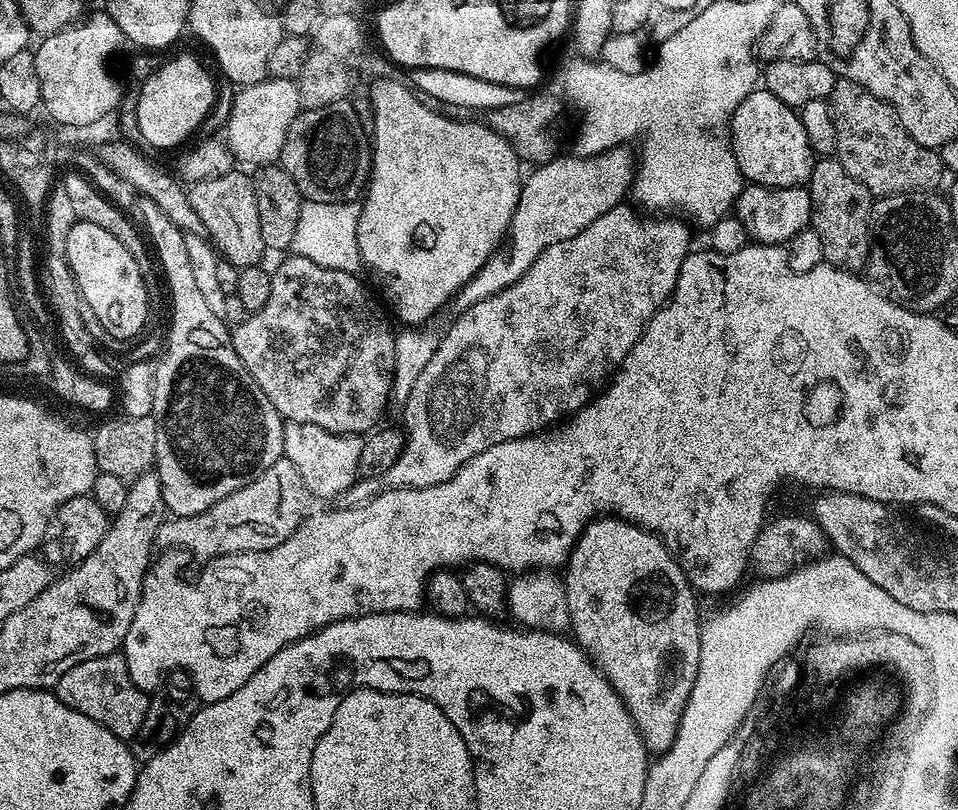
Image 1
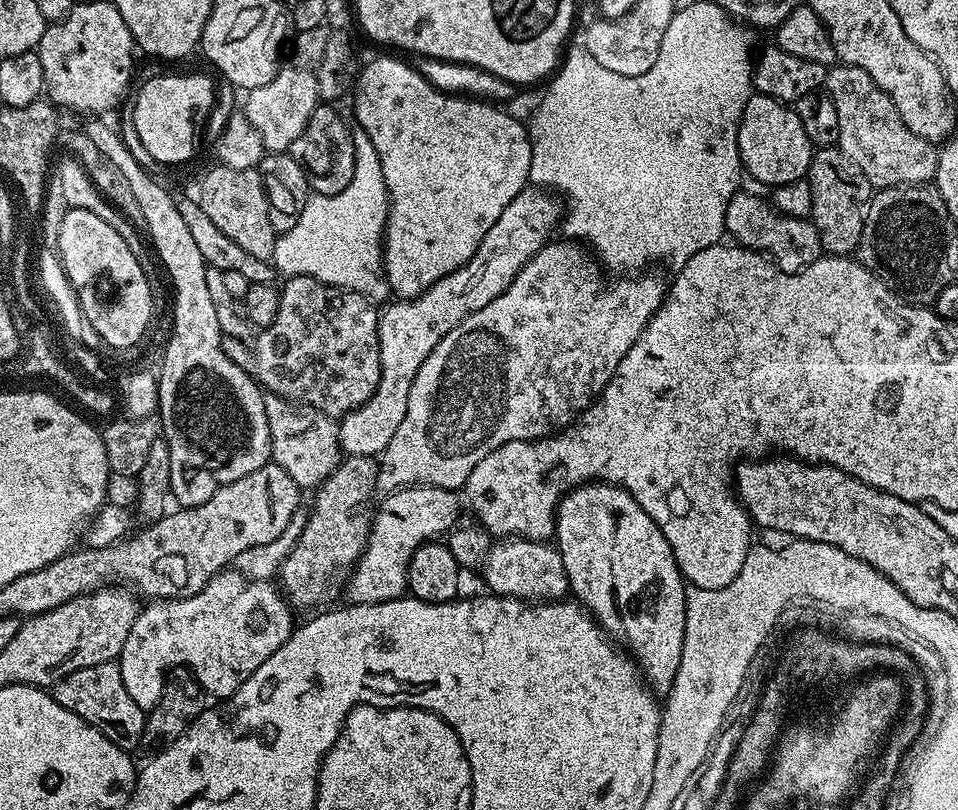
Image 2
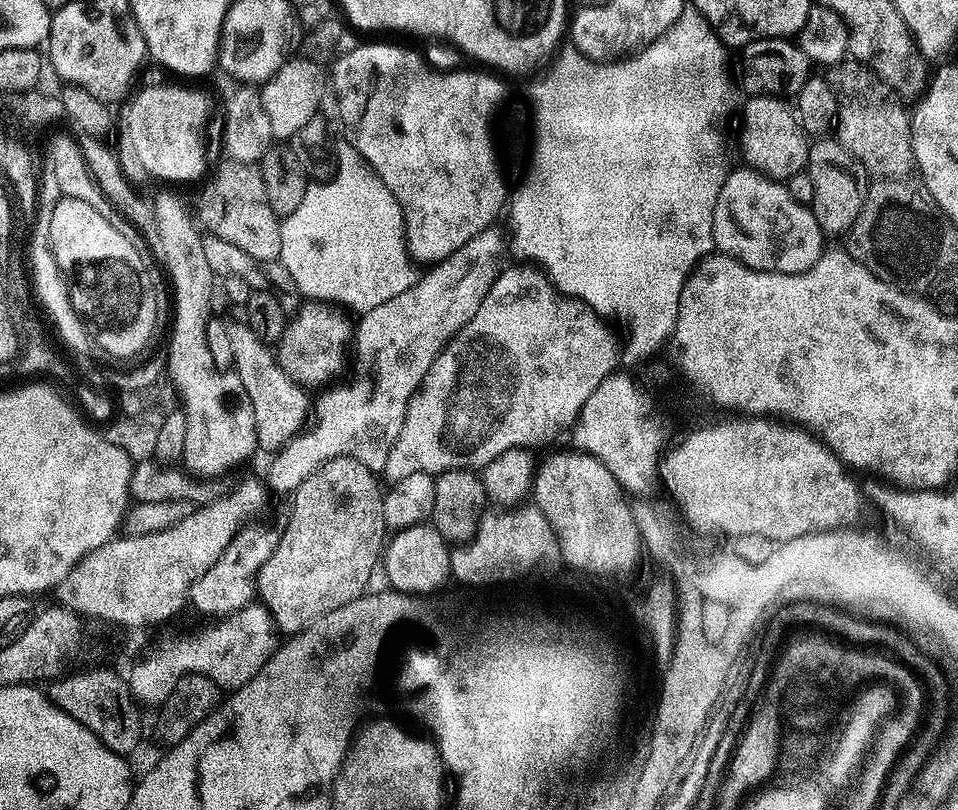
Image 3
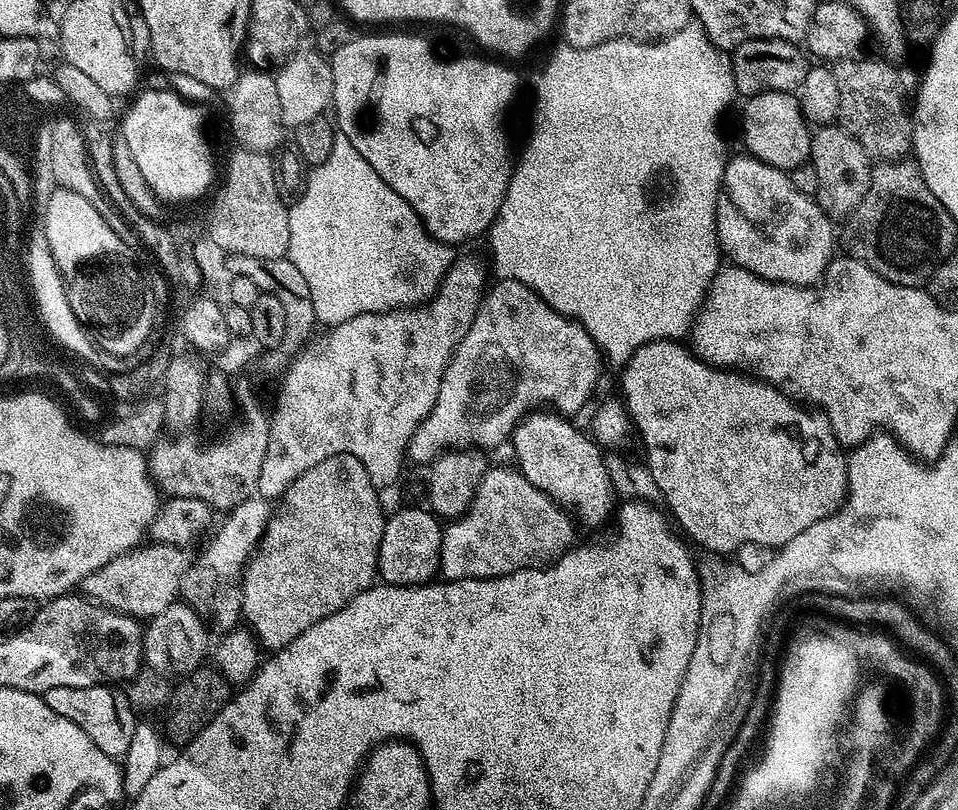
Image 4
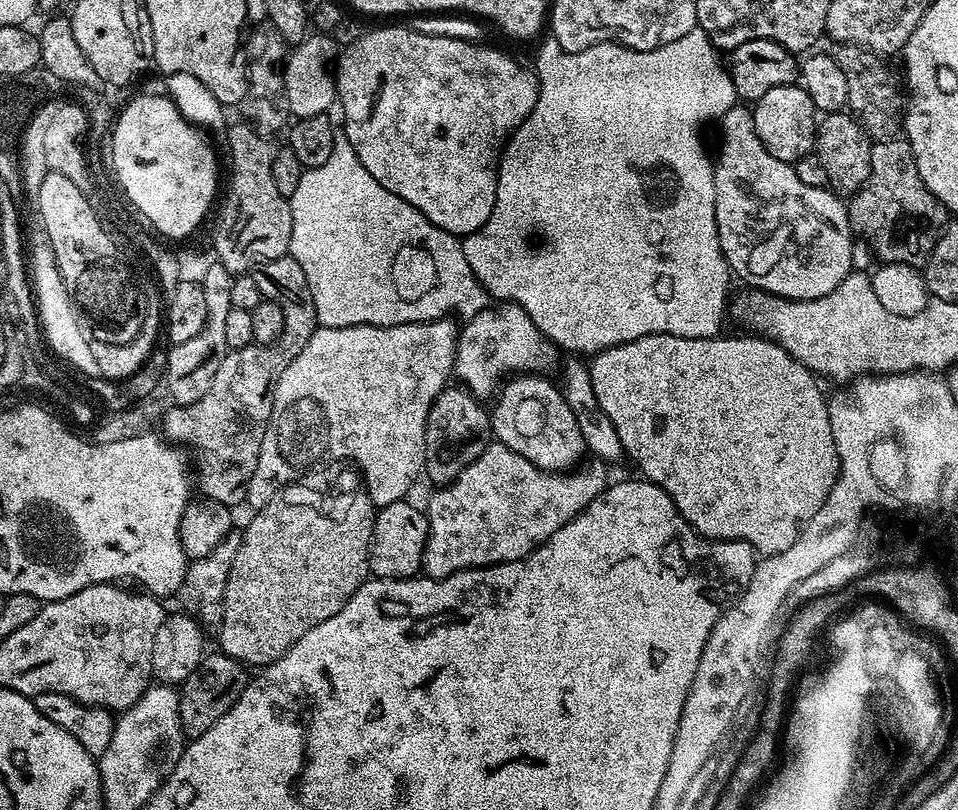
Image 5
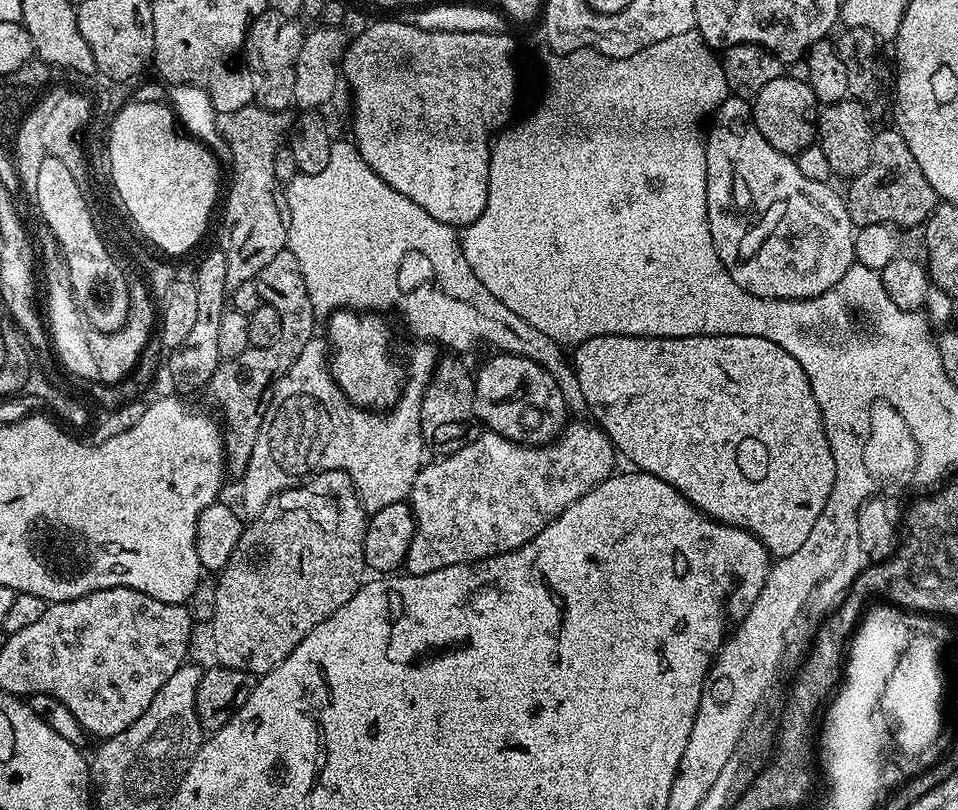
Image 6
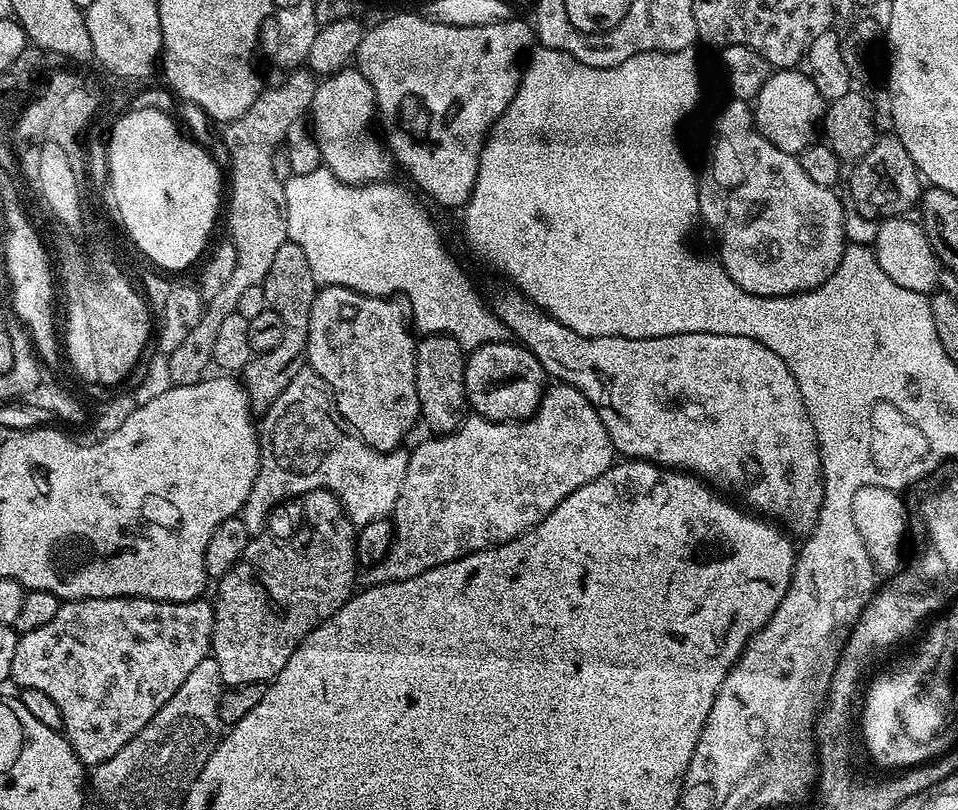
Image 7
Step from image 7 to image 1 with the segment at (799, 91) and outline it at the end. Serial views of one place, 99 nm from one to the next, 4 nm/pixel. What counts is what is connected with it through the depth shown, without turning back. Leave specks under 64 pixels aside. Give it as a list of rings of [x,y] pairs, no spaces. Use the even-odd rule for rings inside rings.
[[[751,92],[742,98],[742,106],[734,110],[732,149],[745,181],[781,188],[807,185],[812,176],[814,153],[810,142],[806,142],[806,130],[802,130],[799,111],[769,92]]]

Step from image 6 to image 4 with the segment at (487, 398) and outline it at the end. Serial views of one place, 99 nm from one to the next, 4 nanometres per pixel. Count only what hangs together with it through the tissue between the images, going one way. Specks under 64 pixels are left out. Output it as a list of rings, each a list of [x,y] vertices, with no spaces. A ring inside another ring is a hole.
[[[533,410],[512,431],[511,444],[512,452],[516,455],[515,467],[524,475],[526,482],[538,486],[538,490],[545,492],[581,525],[584,523],[588,528],[603,529],[609,523],[614,512],[612,479],[604,465],[605,453],[601,445],[587,431],[581,430],[571,419],[565,418],[555,410]]]

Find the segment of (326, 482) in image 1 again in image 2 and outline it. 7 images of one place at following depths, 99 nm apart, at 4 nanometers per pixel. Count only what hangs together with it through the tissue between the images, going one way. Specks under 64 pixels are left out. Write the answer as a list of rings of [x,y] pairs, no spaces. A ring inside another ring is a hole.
[[[265,395],[264,405],[266,422],[270,422],[271,463],[282,466],[301,490],[319,488],[323,480],[334,474],[342,459],[337,421],[313,408],[302,410],[301,405],[282,396]]]

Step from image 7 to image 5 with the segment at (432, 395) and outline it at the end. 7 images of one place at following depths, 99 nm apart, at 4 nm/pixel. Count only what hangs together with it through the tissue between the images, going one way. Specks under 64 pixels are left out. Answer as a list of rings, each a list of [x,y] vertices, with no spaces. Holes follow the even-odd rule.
[[[450,384],[440,392],[432,403],[427,416],[427,438],[425,440],[425,477],[435,487],[444,487],[470,462],[484,452],[491,439],[491,419],[482,410],[477,397],[458,384]]]

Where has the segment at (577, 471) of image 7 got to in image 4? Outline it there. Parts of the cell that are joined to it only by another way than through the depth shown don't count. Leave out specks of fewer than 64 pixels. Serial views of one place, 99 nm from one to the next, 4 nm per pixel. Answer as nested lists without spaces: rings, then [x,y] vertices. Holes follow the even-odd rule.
[[[489,467],[467,512],[443,525],[439,575],[444,580],[492,580],[495,576],[505,576],[523,568],[547,565],[573,547],[577,539],[575,527],[573,517],[545,492],[538,490],[538,486],[526,482],[524,475],[515,467]]]

